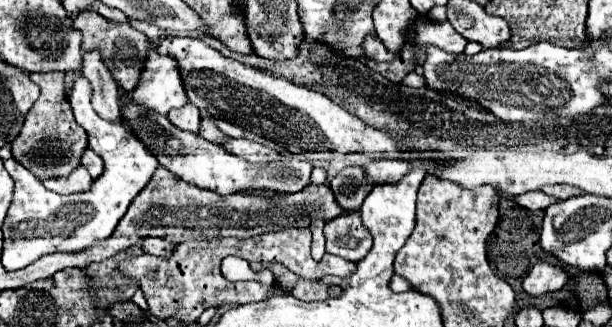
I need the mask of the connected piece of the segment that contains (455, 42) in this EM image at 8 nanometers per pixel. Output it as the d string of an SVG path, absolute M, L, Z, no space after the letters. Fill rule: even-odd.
M430 18L414 20L404 32L404 40L408 46L414 48L414 62L416 64L424 64L428 46L436 46L436 48L450 52L450 54L462 54L466 42L468 42L452 28L452 24L448 20L436 22Z

